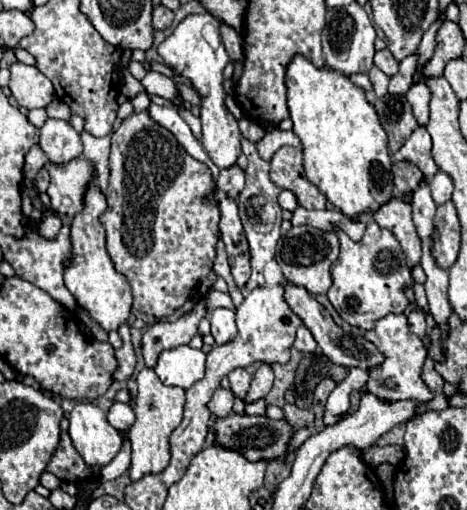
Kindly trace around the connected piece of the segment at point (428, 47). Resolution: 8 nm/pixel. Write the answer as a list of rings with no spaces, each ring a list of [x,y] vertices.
[[[440,18],[440,20],[436,20],[432,26],[430,26],[430,30],[422,36],[422,42],[420,42],[420,50],[418,50],[418,72],[422,72],[422,68],[424,68],[424,64],[432,58],[432,54],[434,54],[434,36],[436,36],[436,30],[438,30],[438,26],[444,22],[446,18]]]

